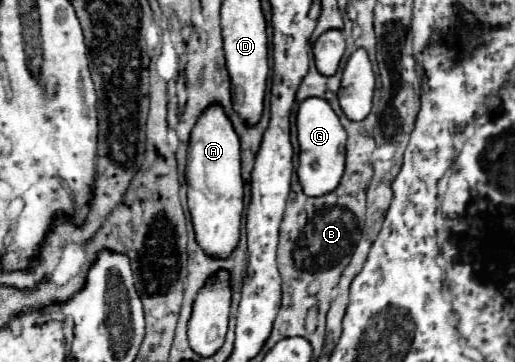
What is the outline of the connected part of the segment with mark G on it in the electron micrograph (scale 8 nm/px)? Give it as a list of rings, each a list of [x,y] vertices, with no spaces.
[[[303,100],[297,112],[297,132],[299,132],[299,184],[307,196],[325,196],[339,186],[345,168],[345,142],[347,134],[339,122],[339,116],[325,100]]]

